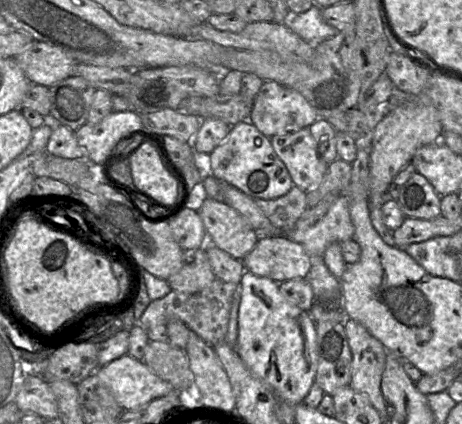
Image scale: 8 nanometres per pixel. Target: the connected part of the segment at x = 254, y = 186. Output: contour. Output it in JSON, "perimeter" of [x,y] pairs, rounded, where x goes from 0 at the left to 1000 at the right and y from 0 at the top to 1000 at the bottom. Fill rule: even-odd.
{"perimeter":[[[524,285],[498,300],[489,328],[450,366],[450,408],[504,436],[550,472],[597,469],[636,439],[617,387],[589,347],[587,328],[541,285]]]}

